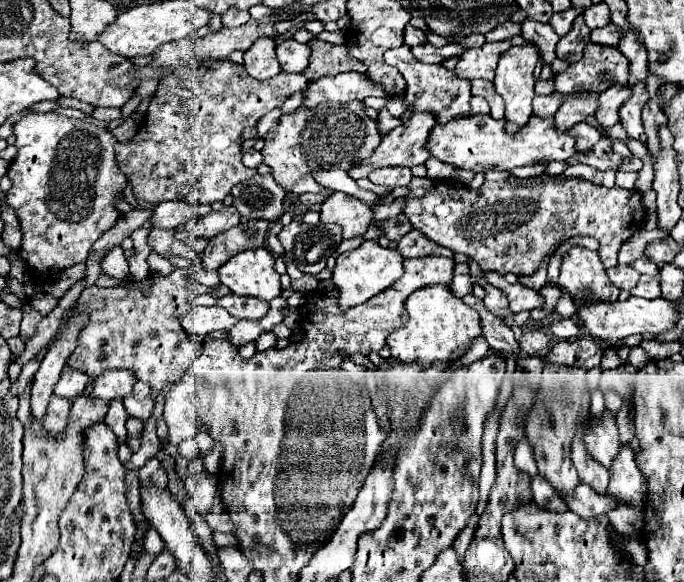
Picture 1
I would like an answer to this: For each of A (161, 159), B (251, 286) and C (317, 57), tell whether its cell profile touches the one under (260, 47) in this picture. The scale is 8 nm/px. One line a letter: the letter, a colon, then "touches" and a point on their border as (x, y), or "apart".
A: touches (258, 78)
B: apart
C: apart

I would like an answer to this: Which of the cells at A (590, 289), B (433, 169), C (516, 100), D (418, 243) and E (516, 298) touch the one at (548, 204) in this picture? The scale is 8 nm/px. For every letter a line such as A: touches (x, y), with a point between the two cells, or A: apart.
A: touches (601, 260)
B: touches (437, 178)
C: apart
D: touches (433, 240)
E: touches (495, 272)

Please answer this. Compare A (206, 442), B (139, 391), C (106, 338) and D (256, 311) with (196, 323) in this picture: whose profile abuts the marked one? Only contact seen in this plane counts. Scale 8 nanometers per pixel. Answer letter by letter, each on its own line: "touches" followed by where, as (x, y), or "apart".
A: apart
B: apart
C: touches (184, 328)
D: touches (227, 310)

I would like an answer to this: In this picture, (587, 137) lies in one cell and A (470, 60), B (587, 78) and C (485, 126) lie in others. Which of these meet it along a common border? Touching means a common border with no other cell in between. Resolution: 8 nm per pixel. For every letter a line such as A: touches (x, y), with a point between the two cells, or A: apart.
A: apart
B: apart
C: touches (574, 138)

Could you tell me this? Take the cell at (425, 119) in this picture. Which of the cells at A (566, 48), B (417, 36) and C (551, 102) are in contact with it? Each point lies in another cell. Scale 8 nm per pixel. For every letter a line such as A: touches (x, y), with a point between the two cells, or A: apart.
A: apart
B: apart
C: apart

